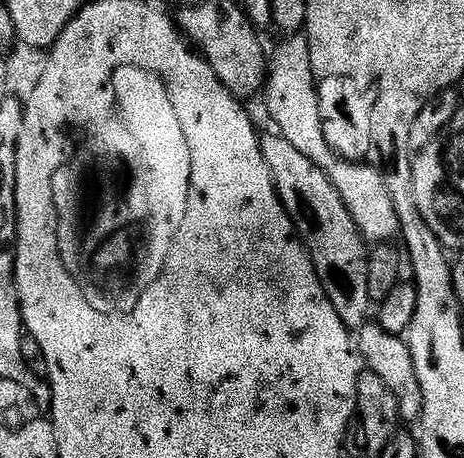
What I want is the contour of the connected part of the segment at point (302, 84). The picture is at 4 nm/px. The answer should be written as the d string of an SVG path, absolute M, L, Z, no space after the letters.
M293 35L278 47L272 50L267 61L267 72L263 82L263 98L265 97L265 109L269 117L278 125L280 136L285 137L291 143L291 147L305 149L308 146L309 137L315 139L321 137L321 112L319 111L319 99L317 98L317 81L311 71L311 59L309 58L309 43L304 36Z

